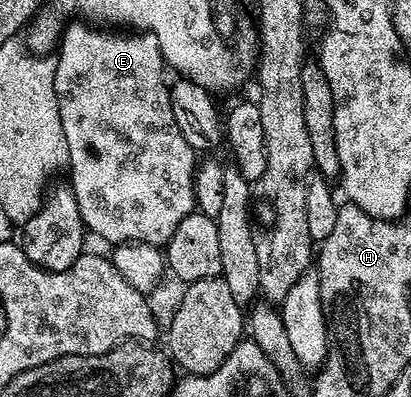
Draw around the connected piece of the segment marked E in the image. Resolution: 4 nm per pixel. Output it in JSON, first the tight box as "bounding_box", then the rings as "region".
{"bounding_box":[54,20,198,247],"region":[[[73,20],[73,25],[63,30],[58,42],[58,52],[55,54],[56,70],[54,71],[54,91],[58,95],[58,115],[62,115],[62,131],[66,135],[66,147],[68,148],[67,172],[72,172],[70,184],[74,195],[78,199],[78,211],[84,220],[84,228],[89,234],[101,237],[109,241],[109,246],[115,247],[128,242],[138,244],[150,244],[159,247],[167,246],[168,241],[174,235],[178,223],[186,219],[196,208],[195,177],[198,166],[197,150],[186,143],[186,135],[178,131],[178,122],[174,120],[174,107],[172,106],[172,94],[170,92],[169,78],[164,78],[166,66],[162,47],[158,47],[158,39],[154,39],[152,33],[143,31],[109,31],[104,27],[97,27],[83,20]]]}

